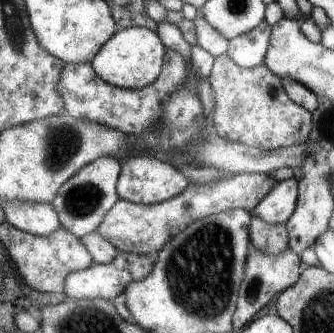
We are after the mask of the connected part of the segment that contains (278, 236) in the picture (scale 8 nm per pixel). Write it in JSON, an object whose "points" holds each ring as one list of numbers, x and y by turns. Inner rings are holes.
{"points":[[251,215,249,243,258,251,281,254,288,247,288,232,285,224,267,224,264,220]]}

